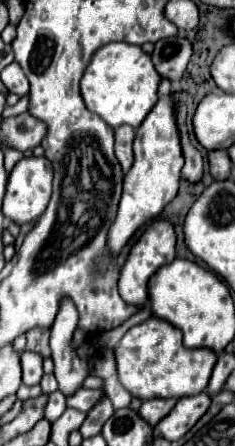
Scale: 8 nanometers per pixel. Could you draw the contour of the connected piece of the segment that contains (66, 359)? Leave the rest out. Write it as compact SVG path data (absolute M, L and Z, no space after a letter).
M63 298L57 318L51 326L51 358L55 362L55 378L59 382L59 390L69 396L81 388L81 382L89 374L89 366L81 360L71 344L73 332L77 328L79 314L73 300Z

